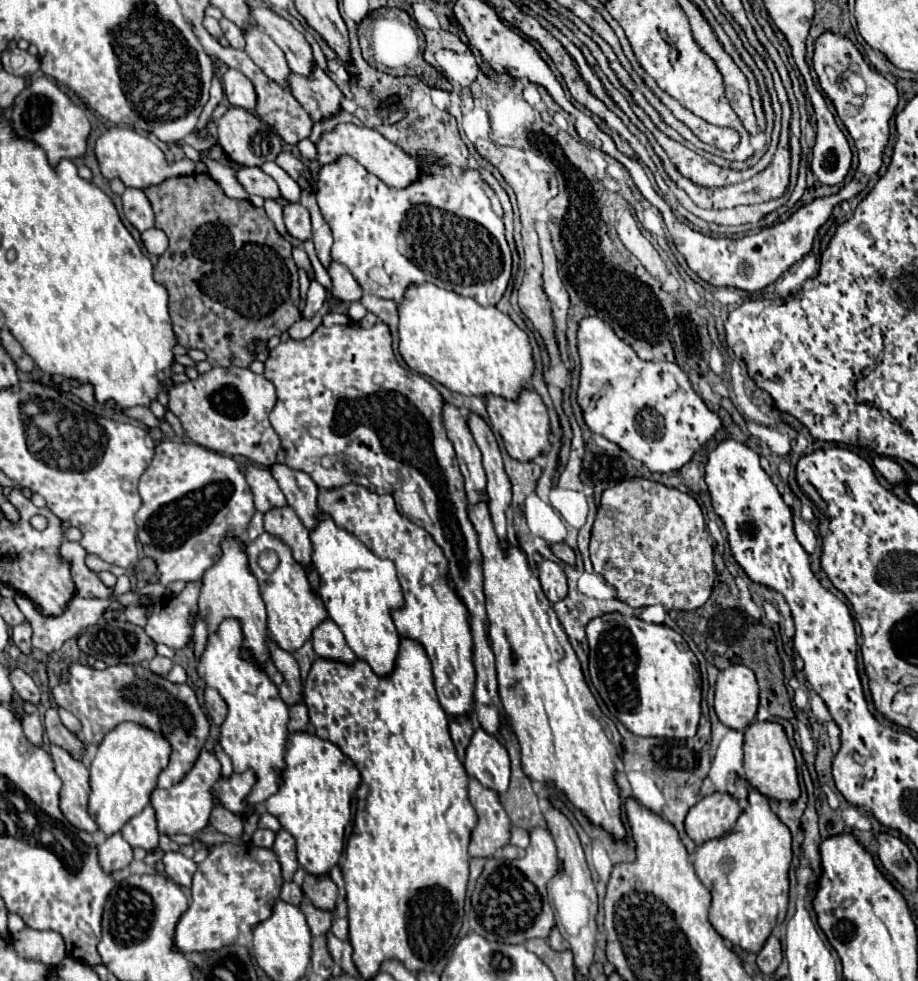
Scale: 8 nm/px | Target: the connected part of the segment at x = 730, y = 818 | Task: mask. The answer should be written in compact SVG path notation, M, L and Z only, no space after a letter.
M710 794L694 804L684 820L686 834L700 846L730 832L740 816L738 802L730 794Z

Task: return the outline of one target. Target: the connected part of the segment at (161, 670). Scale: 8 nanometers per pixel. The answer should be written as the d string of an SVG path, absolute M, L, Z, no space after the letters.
M156 656L156 658L152 658L152 660L148 662L148 668L150 668L152 672L160 674L160 676L166 676L172 666L174 666L174 662L168 660L168 658L164 658L164 656Z

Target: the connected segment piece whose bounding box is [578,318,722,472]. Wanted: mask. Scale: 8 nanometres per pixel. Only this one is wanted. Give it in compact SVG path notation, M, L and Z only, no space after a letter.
M582 318L582 320L580 320L580 326L578 326L578 354L580 354L580 366L582 366L582 370L580 370L580 386L578 386L578 404L580 404L580 408L582 408L586 426L588 426L594 434L600 434L600 436L608 438L610 442L618 444L618 446L620 446L622 450L626 450L632 458L640 460L650 472L674 472L674 470L680 470L684 464L690 462L690 458L694 456L694 452L696 452L702 444L706 444L706 442L716 434L716 430L720 430L720 426L722 426L720 418L718 418L714 412L710 412L710 410L706 408L706 404L704 404L702 398L694 392L694 388L692 388L688 376L682 372L682 368L680 368L678 364L674 364L674 362L644 362L644 360L640 360L640 358L636 356L636 352L634 352L626 342L622 342L622 340L614 334L614 330L612 330L610 326L606 326L600 318Z

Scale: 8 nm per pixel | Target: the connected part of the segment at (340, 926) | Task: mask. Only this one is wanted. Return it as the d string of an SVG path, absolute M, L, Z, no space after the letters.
M336 918L332 924L332 934L338 936L340 940L348 940L348 920L346 918Z

